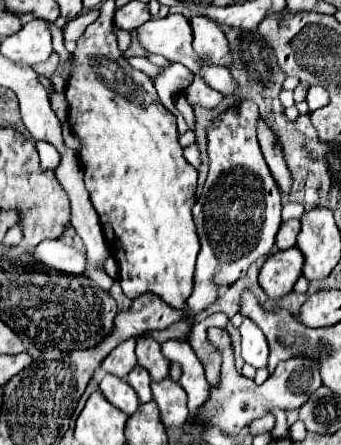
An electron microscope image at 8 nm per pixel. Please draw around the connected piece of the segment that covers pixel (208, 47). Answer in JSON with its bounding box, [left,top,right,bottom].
[190,16,230,66]

